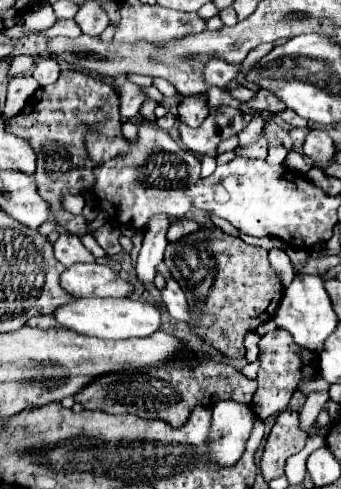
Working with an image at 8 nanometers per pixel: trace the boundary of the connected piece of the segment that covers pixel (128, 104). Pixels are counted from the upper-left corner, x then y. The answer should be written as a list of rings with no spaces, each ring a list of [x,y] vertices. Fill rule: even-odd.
[[[126,74],[114,76],[114,82],[116,82],[118,98],[120,98],[120,116],[122,116],[122,120],[134,120],[140,114],[142,102],[148,100],[146,92],[140,86],[132,84]]]

